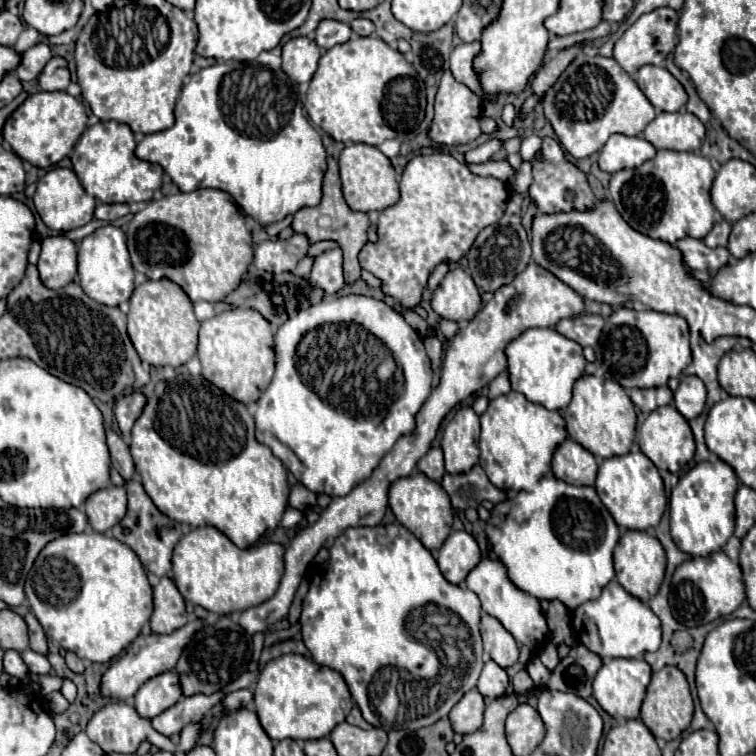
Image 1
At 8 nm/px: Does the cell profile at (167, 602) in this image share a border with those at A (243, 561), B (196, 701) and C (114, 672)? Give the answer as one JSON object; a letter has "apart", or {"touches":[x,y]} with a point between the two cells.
{"A":{"touches":[177,589]},"B":"apart","C":{"touches":[172,632]}}

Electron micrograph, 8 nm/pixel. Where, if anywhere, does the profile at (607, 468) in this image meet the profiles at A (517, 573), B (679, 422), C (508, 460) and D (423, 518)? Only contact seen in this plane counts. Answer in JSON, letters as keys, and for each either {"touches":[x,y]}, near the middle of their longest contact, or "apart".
{"A":{"touches":[606,508]},"B":{"touches":[650,460]},"C":"apart","D":"apart"}

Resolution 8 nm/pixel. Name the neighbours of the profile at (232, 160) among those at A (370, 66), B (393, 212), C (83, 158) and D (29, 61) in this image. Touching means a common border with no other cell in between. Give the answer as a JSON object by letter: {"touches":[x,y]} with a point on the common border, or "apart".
{"A":{"touches":[308,116]},"B":"apart","C":{"touches":[147,160]},"D":"apart"}

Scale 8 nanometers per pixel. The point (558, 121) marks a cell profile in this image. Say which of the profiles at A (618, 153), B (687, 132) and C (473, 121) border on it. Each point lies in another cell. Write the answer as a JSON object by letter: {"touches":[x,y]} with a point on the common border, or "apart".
{"A":{"touches":[621,134]},"B":{"touches":[649,123]},"C":"apart"}

